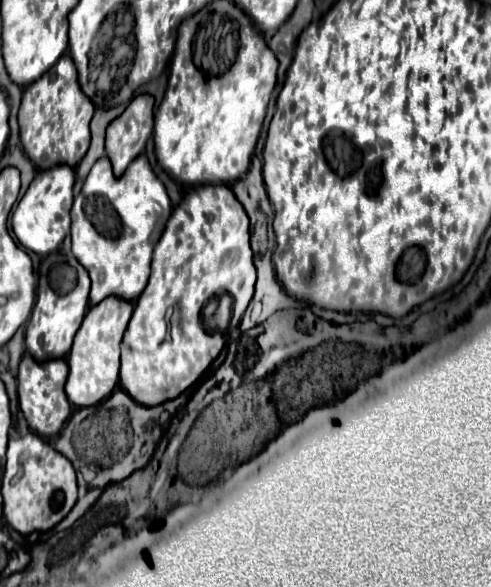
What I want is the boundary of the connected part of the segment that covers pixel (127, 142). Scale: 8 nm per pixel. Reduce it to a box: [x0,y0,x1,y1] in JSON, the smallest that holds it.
[106,94,154,178]

